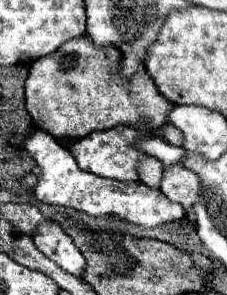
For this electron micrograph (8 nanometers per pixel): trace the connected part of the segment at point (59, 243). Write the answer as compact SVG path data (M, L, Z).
M51 219L43 221L43 225L39 225L33 233L33 243L61 269L65 269L75 277L81 277L85 269L85 257L81 255L81 251L75 247L71 237L61 229L57 221Z

